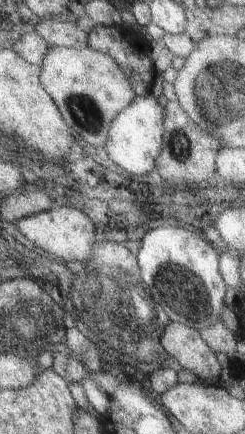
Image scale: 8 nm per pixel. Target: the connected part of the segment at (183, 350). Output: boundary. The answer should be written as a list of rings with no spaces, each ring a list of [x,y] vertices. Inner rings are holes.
[[[170,321],[161,332],[159,344],[168,354],[169,362],[192,372],[199,380],[213,380],[218,376],[220,366],[215,353],[194,328]]]

